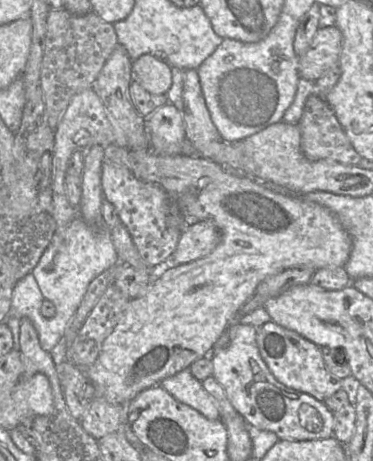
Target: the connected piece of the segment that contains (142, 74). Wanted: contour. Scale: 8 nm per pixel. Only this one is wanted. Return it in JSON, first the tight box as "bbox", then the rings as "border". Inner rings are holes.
{"bbox":[132,54,172,95],"border":[[[144,54],[132,61],[132,80],[154,95],[166,94],[172,84],[171,66],[152,54]]]}

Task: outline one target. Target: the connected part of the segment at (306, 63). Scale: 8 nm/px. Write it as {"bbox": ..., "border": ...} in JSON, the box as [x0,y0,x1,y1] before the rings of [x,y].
{"bbox":[298,25,342,82],"border":[[[335,25],[318,28],[309,48],[298,58],[300,77],[315,82],[330,68],[338,65],[341,48],[342,33]]]}

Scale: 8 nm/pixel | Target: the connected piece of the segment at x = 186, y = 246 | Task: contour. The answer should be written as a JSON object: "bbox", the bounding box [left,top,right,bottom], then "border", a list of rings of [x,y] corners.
{"bbox":[173,221,220,264],"border":[[[212,221],[195,222],[184,228],[173,258],[178,264],[186,264],[209,255],[220,239],[219,231]]]}

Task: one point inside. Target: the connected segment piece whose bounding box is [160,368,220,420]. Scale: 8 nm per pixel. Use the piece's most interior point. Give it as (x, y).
(183, 386)

